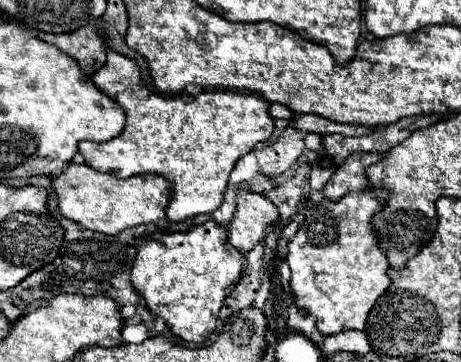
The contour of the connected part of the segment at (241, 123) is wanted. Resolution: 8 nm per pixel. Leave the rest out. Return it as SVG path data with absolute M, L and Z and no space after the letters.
M108 53L106 65L90 79L106 97L110 97L124 109L126 125L118 137L106 143L94 143L94 141L78 143L78 151L84 155L86 165L90 165L96 171L110 173L114 177L132 177L140 173L162 175L172 185L170 205L166 213L166 217L172 223L182 223L200 213L214 213L224 199L224 189L230 171L234 169L234 163L242 155L250 153L256 143L266 141L274 129L274 119L268 113L270 103L260 95L240 93L240 91L204 91L198 95L188 95L188 93L158 95L142 83L138 65L120 53Z

